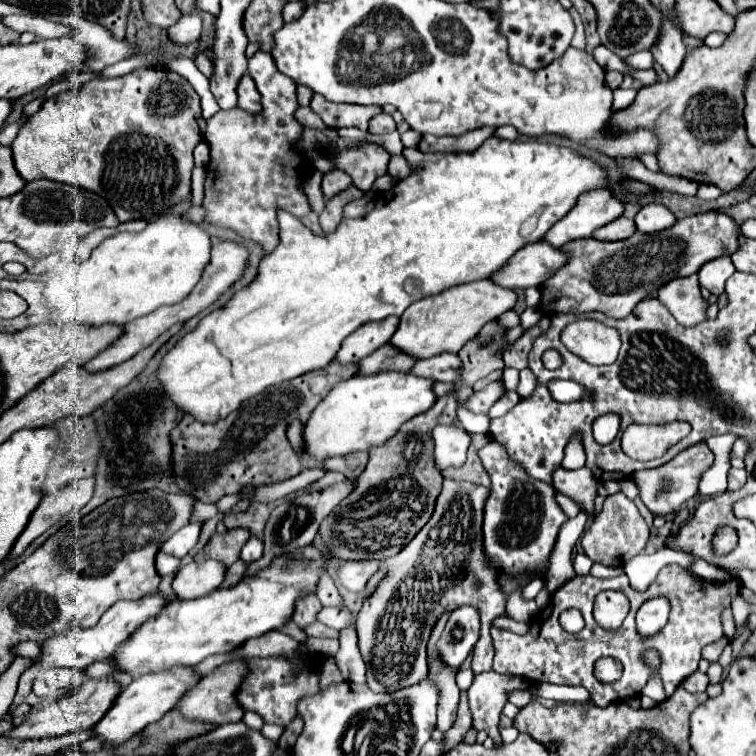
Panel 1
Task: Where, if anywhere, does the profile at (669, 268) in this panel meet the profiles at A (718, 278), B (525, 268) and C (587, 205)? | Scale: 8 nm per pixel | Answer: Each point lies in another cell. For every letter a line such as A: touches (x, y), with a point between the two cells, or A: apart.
A: touches (712, 259)
B: touches (560, 268)
C: touches (576, 239)

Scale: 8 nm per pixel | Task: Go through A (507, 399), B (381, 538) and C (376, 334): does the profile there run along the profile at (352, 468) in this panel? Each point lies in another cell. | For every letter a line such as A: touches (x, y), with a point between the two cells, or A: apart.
A: apart
B: touches (365, 465)
C: apart

